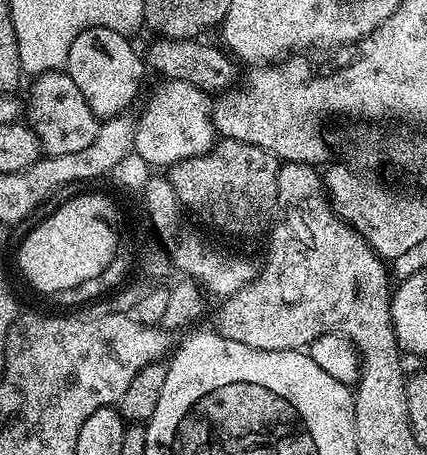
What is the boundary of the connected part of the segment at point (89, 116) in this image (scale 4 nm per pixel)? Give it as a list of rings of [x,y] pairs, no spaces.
[[[65,70],[45,71],[33,80],[30,87],[30,104],[25,104],[24,115],[28,126],[38,135],[43,152],[47,156],[60,153],[80,153],[87,145],[92,145],[100,126],[100,120],[88,109],[88,101],[84,101],[84,93],[67,75]]]

